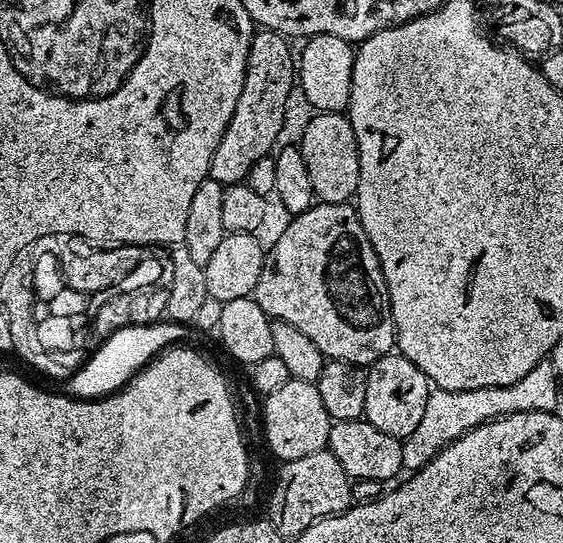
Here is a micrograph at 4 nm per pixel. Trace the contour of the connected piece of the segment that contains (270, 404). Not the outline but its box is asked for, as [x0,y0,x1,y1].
[264,378,331,462]

